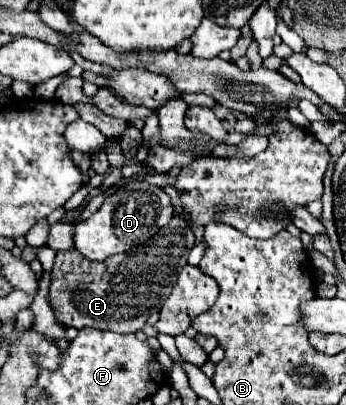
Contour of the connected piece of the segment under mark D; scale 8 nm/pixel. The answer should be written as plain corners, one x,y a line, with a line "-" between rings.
149,184
143,190
133,190
131,186
119,186
105,198
99,212
95,212
85,222
75,224
75,248
87,258
103,262
113,254
127,252
129,248
145,244
171,218
173,218
173,206
169,196
161,188

